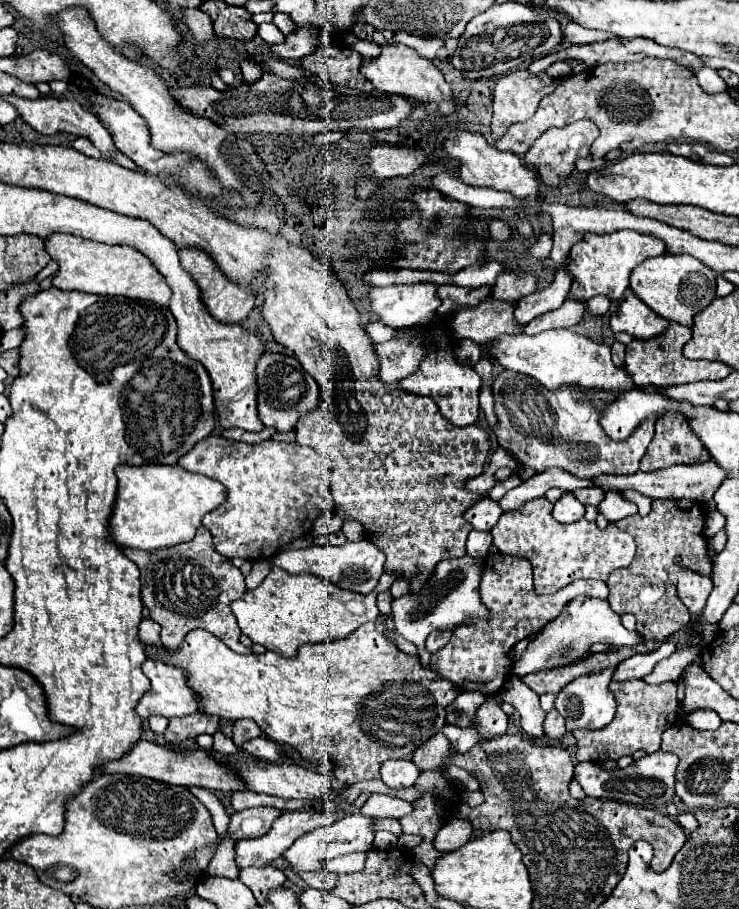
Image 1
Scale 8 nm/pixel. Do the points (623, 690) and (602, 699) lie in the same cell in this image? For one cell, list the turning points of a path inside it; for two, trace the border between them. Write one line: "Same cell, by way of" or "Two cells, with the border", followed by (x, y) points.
Two cells, with the border (572, 732), (581, 728), (591, 730), (603, 729), (606, 725), (612, 723), (617, 711), (617, 701), (610, 689), (610, 683), (613, 680)

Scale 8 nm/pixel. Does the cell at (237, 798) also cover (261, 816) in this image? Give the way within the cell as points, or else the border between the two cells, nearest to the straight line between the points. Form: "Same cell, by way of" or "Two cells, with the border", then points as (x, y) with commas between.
Two cells, with the border (231, 811), (238, 812), (243, 811), (247, 808), (272, 806), (277, 807), (278, 809), (283, 809), (283, 812)

